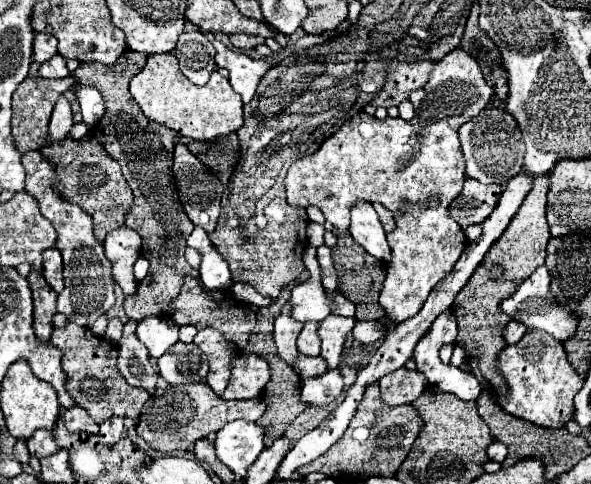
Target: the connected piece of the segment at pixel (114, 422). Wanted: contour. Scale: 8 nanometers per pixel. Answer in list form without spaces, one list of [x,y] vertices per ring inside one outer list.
[[[120,416],[108,418],[100,426],[100,442],[104,442],[104,444],[116,444],[120,440],[122,432],[124,432],[124,418],[120,418]]]

